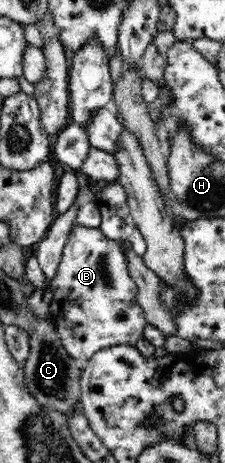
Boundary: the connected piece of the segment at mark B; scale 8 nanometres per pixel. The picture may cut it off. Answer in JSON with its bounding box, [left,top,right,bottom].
[47,225,147,364]

